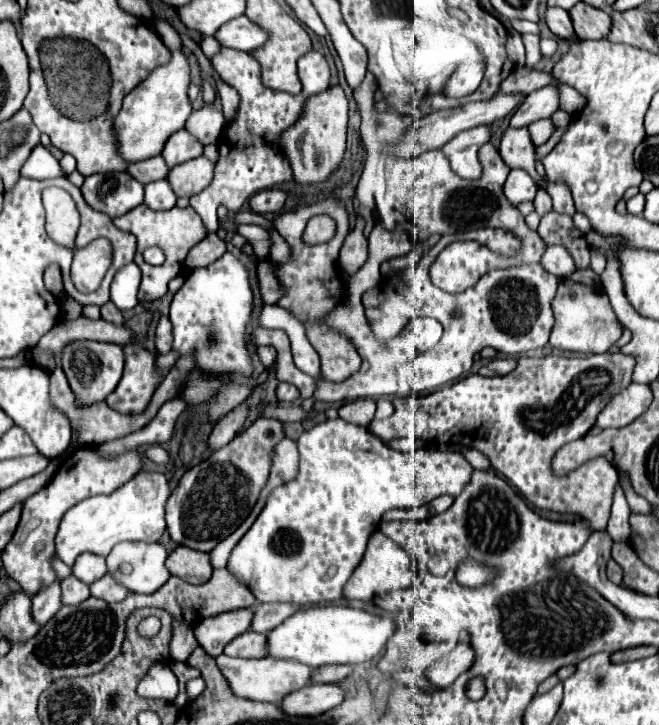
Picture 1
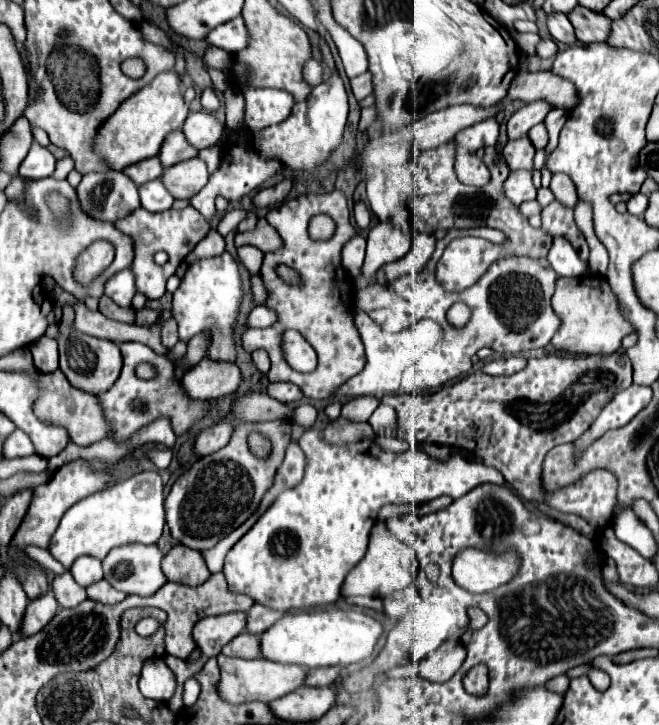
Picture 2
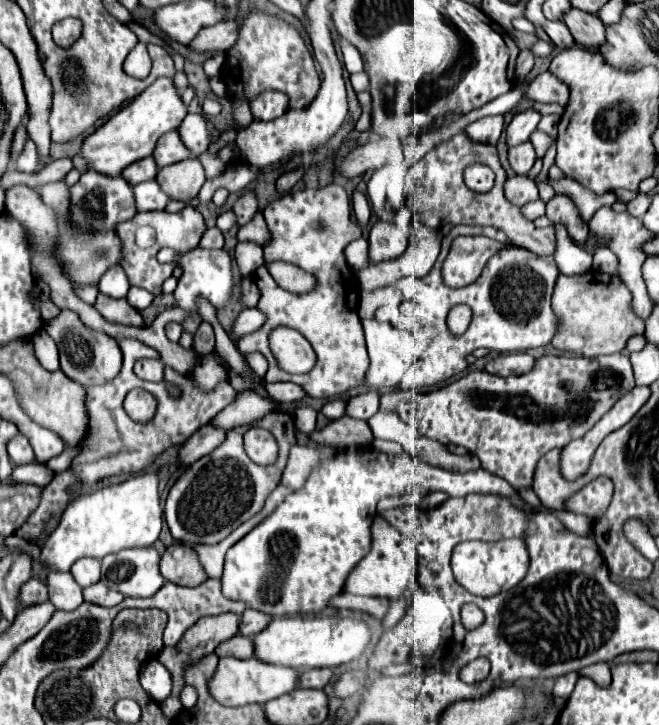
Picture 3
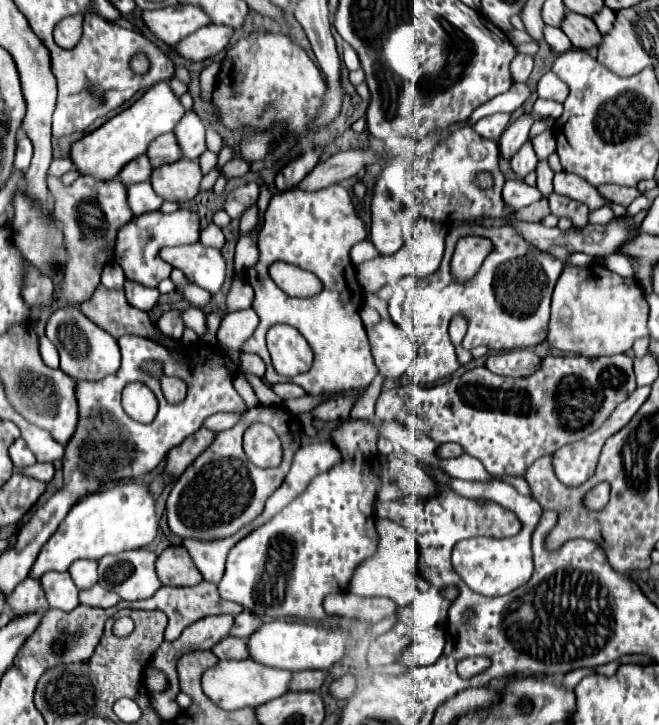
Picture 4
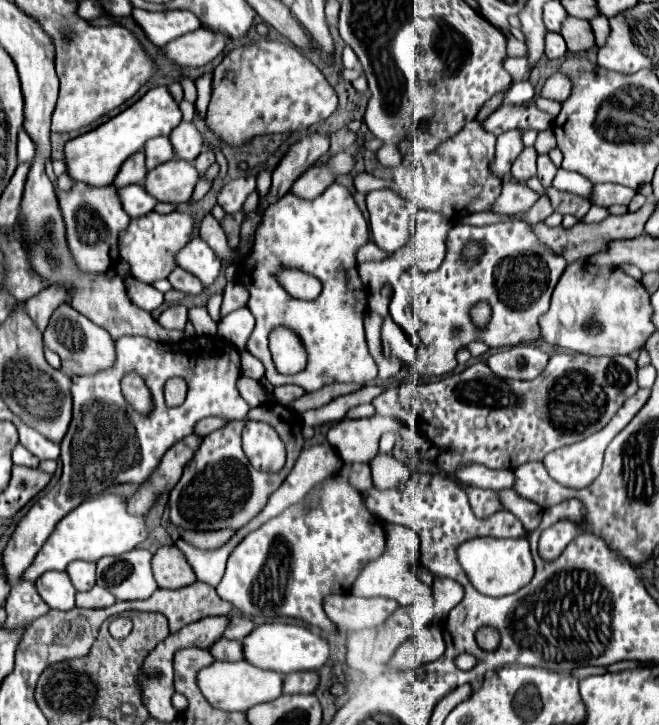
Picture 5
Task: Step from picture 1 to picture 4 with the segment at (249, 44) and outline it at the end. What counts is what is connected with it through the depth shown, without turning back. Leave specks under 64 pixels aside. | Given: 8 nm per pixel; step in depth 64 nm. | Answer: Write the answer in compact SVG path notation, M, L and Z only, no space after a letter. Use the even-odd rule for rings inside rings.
M208 24L200 30L192 32L178 44L174 44L174 50L190 62L202 62L202 60L208 60L208 58L216 56L218 52L222 52L228 46L230 36L232 36L230 28Z

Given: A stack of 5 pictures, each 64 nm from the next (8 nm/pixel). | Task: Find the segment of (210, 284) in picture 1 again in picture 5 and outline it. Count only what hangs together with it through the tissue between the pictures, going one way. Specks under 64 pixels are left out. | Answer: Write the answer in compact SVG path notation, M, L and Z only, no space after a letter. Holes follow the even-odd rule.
M200 236L192 238L178 252L176 262L180 268L198 276L204 286L212 284L218 278L218 274L222 272L222 262L218 260L218 256L212 252L212 248Z

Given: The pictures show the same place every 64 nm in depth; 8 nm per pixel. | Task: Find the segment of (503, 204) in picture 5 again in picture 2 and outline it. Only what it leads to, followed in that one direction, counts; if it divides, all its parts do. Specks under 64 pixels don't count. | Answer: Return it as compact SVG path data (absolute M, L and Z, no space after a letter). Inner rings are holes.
M510 172L508 180L504 182L504 192L512 204L520 206L526 200L536 200L536 188L532 184L532 172Z

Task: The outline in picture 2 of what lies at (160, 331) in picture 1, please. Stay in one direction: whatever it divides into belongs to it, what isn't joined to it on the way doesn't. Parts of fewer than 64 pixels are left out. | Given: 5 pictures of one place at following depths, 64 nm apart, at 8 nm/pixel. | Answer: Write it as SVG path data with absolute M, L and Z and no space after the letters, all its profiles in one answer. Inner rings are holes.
M172 318L172 320L164 322L164 328L162 328L162 344L166 348L172 348L176 342L178 342L178 324Z

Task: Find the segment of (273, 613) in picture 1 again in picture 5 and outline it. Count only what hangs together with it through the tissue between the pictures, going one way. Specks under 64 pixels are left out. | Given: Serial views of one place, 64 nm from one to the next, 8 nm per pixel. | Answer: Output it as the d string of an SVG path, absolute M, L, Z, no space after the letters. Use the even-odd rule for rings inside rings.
M234 616L228 620L228 626L222 636L228 640L244 640L252 630L254 630L254 622L248 616Z

